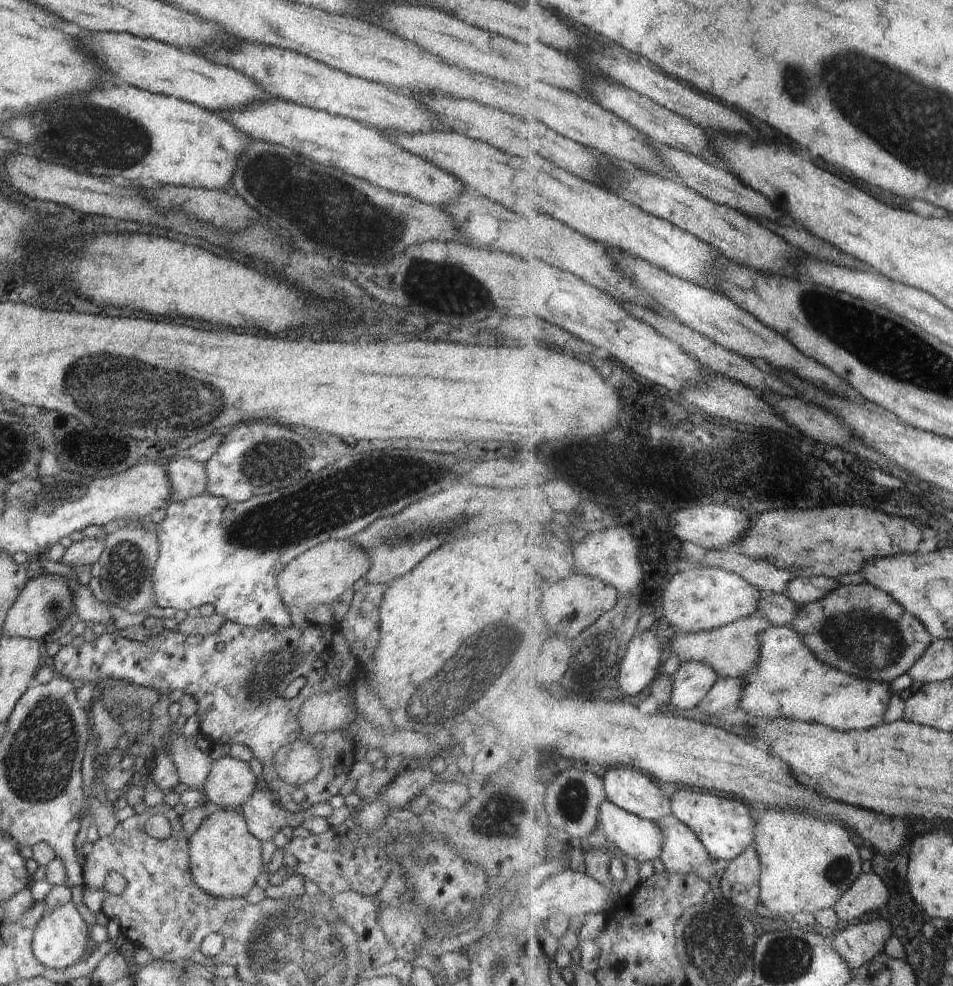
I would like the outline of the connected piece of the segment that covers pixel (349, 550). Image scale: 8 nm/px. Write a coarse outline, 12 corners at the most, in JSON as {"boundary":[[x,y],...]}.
{"boundary":[[330,539],[284,566],[288,612],[331,605],[368,575],[370,556]]}

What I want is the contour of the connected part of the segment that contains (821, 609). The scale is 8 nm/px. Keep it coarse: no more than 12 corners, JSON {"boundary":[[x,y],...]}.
{"boundary":[[868,582],[803,605],[794,627],[830,666],[890,684],[934,639]]}

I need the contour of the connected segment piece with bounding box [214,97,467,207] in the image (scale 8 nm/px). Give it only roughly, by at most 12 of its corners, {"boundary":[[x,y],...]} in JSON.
{"boundary":[[275,97],[214,114],[372,186],[446,206],[458,178],[377,128]]}

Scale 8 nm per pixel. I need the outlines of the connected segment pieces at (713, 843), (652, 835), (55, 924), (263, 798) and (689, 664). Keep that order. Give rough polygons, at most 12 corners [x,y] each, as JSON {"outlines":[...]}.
{"outlines":[[[677,790],[674,814],[712,858],[752,848],[759,822],[740,800]],[[608,800],[587,850],[616,849],[638,862],[661,858],[659,822]],[[70,901],[44,912],[32,954],[68,968],[93,947],[91,925]],[[256,782],[239,808],[261,843],[272,840],[289,818],[270,788]],[[688,660],[674,674],[669,709],[695,710],[721,679]]]}

